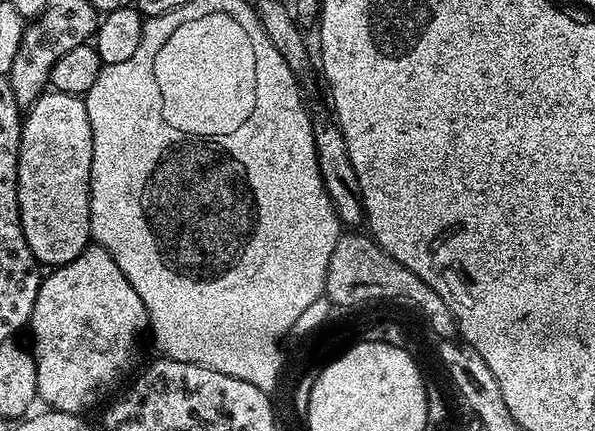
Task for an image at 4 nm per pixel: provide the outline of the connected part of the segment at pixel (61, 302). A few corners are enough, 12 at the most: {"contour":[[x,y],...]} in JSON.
{"contour":[[89,247],[43,278],[37,398],[117,392],[149,332],[138,291]]}

